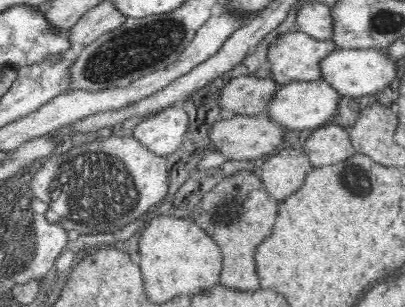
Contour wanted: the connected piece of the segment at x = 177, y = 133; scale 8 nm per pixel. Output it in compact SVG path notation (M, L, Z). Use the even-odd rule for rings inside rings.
M180 105L170 106L138 123L133 136L156 155L170 157L184 142L187 129L187 113Z

